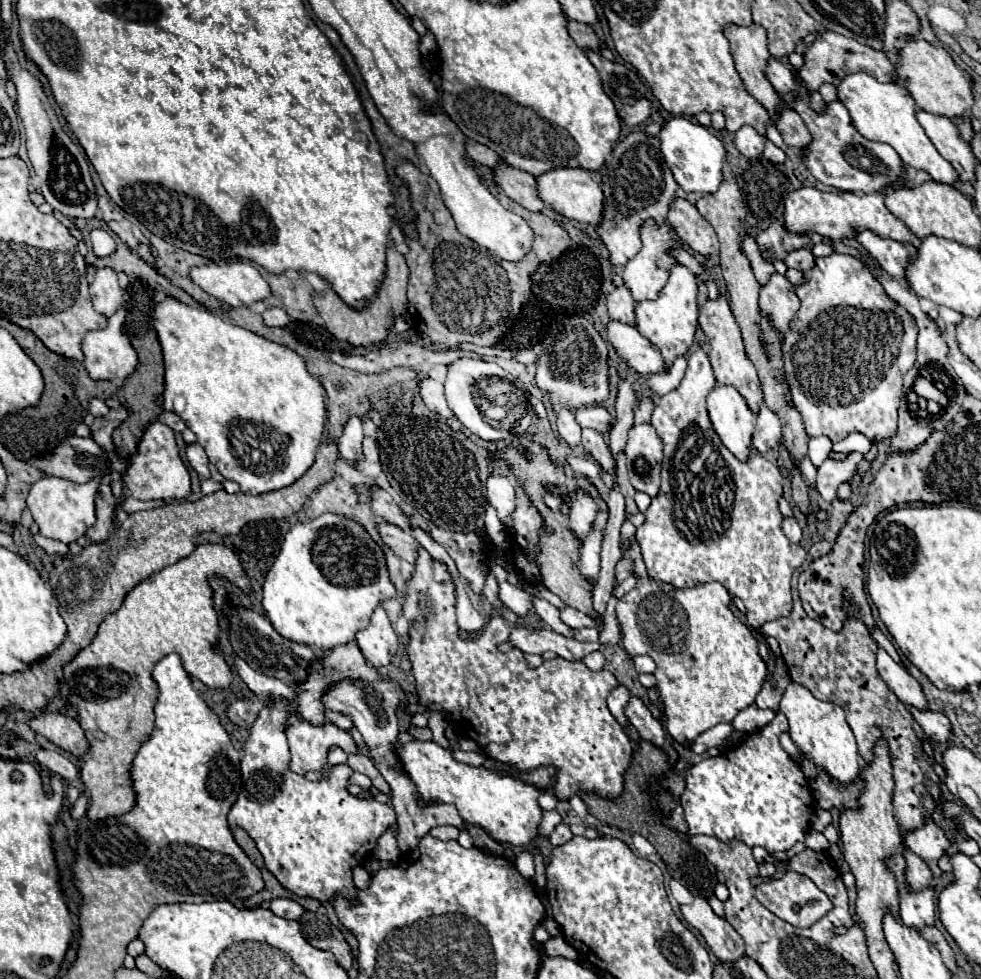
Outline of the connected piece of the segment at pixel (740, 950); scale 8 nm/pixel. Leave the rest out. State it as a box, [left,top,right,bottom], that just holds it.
[682,897,744,961]

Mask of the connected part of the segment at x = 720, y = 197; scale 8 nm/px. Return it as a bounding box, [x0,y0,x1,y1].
[696,179,808,459]

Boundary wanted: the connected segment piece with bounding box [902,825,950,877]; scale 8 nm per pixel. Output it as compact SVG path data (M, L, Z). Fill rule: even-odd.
M924 825L924 829L916 829L912 837L904 837L902 847L904 845L908 845L908 849L916 849L916 853L920 853L920 857L924 857L928 865L932 865L932 871L936 873L936 877L942 875L938 867L938 859L950 847L950 841L946 839L940 825Z

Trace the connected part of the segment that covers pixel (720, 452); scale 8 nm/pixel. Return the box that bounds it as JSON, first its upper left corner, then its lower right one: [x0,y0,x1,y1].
[636,349,806,629]

